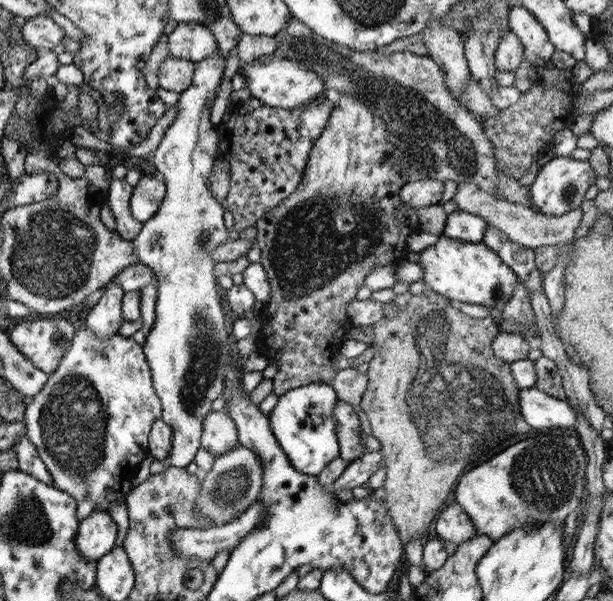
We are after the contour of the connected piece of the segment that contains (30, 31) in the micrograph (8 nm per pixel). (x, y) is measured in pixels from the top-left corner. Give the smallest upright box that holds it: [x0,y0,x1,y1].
[19,16,63,51]

